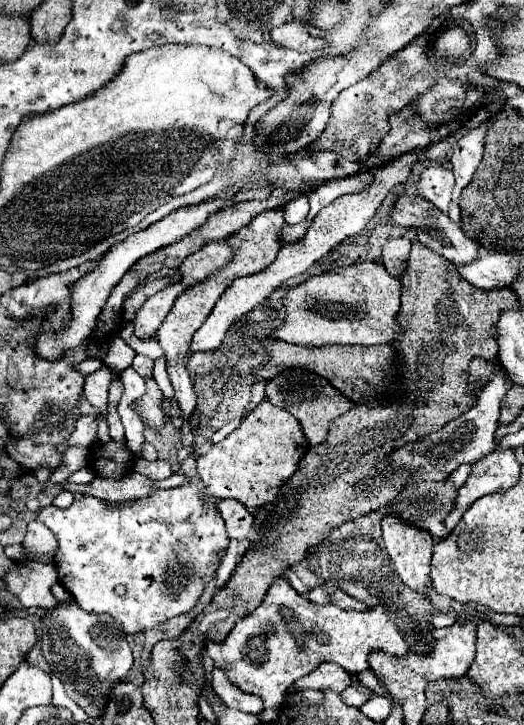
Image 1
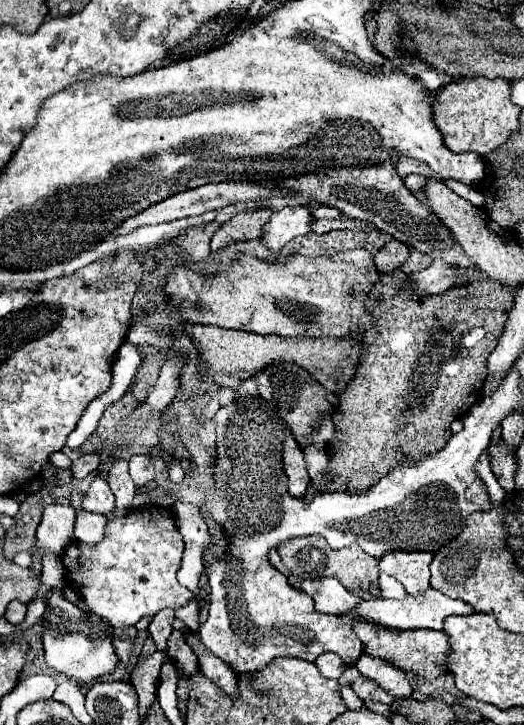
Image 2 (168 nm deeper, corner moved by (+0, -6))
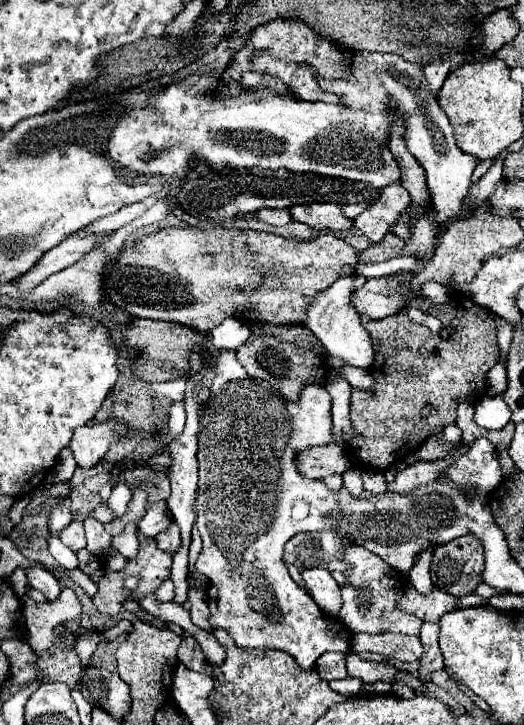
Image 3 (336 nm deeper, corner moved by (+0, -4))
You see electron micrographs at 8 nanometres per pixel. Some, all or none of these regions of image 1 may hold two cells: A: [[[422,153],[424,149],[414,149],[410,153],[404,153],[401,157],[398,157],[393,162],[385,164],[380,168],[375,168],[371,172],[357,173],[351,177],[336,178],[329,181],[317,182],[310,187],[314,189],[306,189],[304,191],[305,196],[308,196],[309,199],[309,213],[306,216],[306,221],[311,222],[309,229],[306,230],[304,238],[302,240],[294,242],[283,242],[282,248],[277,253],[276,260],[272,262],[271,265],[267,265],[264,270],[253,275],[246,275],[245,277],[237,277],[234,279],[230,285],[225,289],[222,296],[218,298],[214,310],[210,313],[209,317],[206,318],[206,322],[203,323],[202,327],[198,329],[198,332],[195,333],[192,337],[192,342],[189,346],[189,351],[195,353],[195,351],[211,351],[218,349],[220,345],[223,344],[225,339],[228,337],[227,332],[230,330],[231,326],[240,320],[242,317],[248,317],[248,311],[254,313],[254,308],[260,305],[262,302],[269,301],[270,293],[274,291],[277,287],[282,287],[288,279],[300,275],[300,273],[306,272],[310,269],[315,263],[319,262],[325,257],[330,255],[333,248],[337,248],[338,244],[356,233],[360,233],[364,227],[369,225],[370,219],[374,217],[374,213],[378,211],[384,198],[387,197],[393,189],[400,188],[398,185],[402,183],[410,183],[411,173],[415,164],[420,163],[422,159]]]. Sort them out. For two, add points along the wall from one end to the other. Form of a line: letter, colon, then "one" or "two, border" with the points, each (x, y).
A: two, border (372, 171), (372, 181), (368, 186), (359, 192), (341, 194), (333, 198), (312, 221)

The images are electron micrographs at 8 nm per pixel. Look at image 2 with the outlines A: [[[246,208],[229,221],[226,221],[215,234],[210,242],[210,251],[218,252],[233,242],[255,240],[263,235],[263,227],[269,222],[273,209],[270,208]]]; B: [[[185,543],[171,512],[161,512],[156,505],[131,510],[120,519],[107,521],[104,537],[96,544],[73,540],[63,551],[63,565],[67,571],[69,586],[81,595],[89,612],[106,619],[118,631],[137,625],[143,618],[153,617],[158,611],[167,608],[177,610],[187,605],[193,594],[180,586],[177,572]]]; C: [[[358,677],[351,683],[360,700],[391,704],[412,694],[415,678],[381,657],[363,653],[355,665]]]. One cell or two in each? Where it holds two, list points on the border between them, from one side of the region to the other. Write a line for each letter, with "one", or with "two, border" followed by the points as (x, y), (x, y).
A: one
B: one
C: two, border (359, 674), (377, 682), (398, 699)

